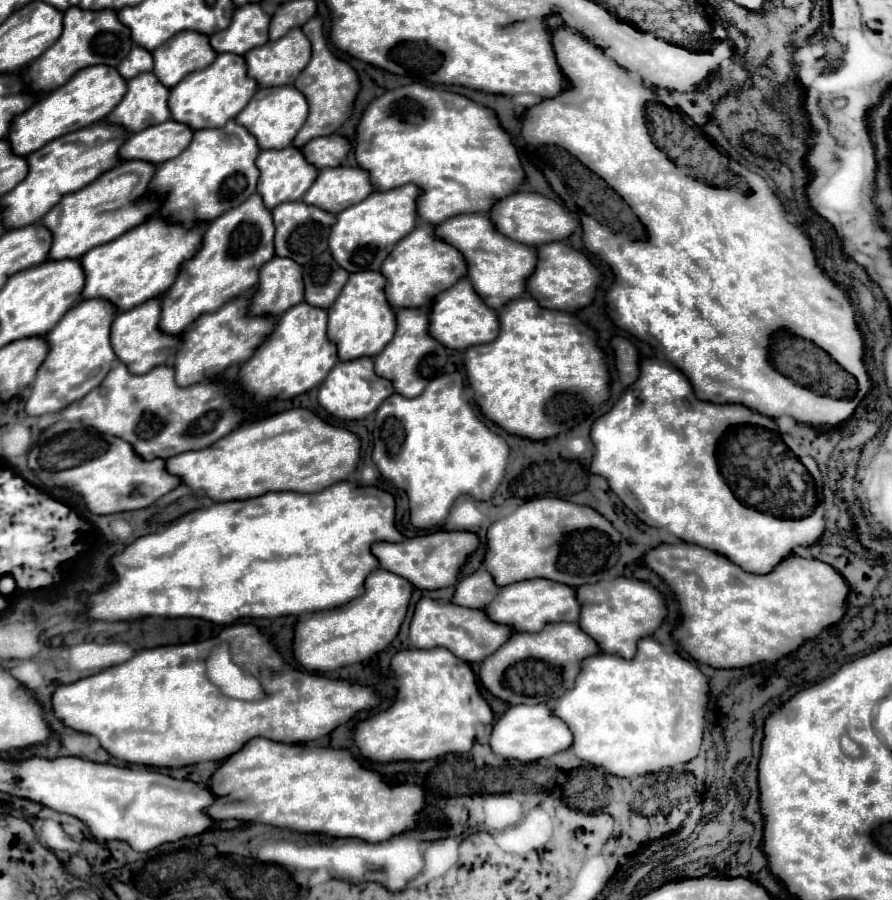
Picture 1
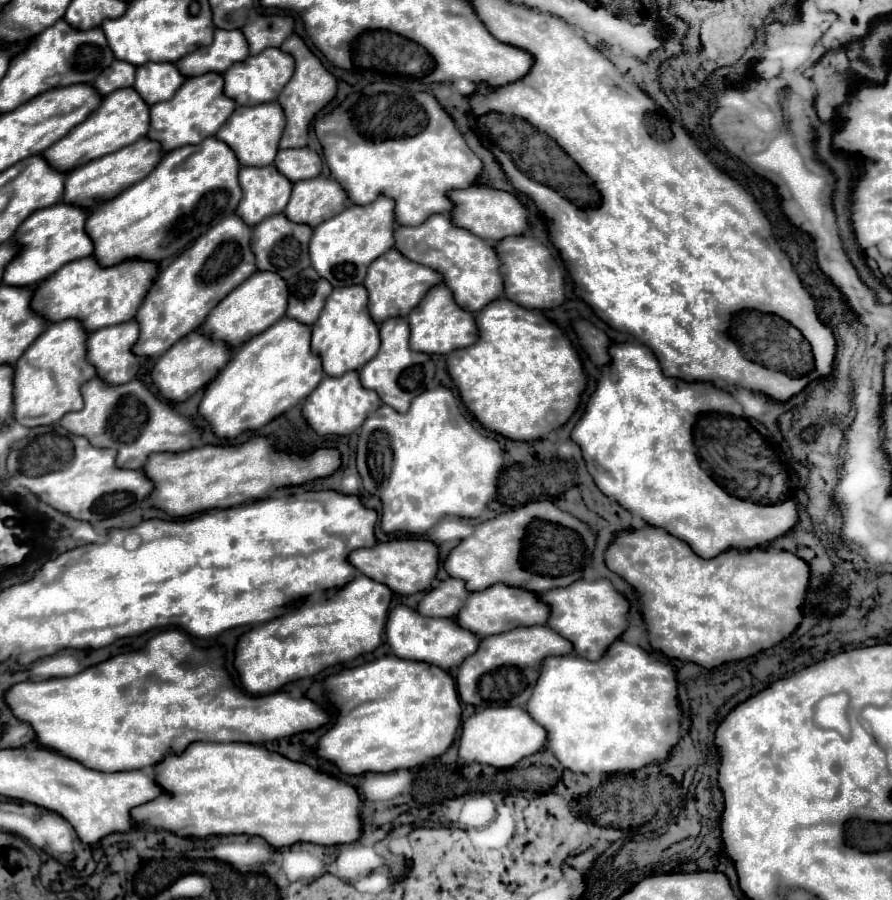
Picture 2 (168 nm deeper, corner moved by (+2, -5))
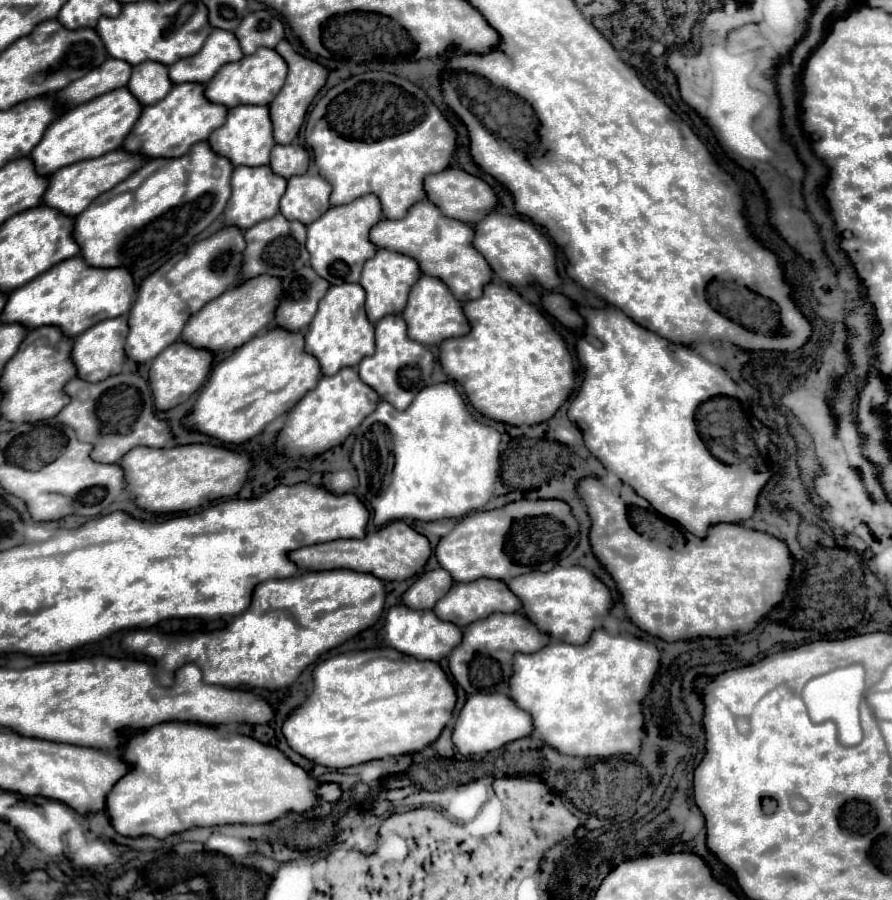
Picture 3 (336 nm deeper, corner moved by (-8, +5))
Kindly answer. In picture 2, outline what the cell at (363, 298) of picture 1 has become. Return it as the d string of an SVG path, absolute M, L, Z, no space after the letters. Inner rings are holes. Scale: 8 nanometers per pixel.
M351 285L351 287L337 287L323 311L317 323L311 327L311 349L313 353L321 355L323 359L323 369L331 377L345 375L347 371L359 371L373 355L377 355L381 347L381 337L379 337L379 325L373 321L367 309L369 293L365 291L363 285Z

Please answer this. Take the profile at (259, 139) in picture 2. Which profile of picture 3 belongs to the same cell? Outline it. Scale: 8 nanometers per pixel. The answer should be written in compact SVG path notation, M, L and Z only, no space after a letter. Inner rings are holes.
M239 105L235 109L229 109L225 125L215 129L211 137L207 139L211 151L219 157L227 157L233 167L245 165L245 167L259 167L267 165L269 153L275 145L271 141L271 121L267 121L267 107L259 105Z

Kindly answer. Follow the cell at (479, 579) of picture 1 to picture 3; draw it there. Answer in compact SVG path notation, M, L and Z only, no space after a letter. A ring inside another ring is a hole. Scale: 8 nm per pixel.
M445 569L423 571L403 593L401 603L409 609L433 609L435 601L439 601L439 597L443 597L451 589L451 585L451 575Z

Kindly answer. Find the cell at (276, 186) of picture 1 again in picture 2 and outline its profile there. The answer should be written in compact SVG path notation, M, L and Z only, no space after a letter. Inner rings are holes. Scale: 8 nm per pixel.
M275 165L241 167L239 183L243 197L237 215L251 227L269 215L283 213L293 191L293 183Z

